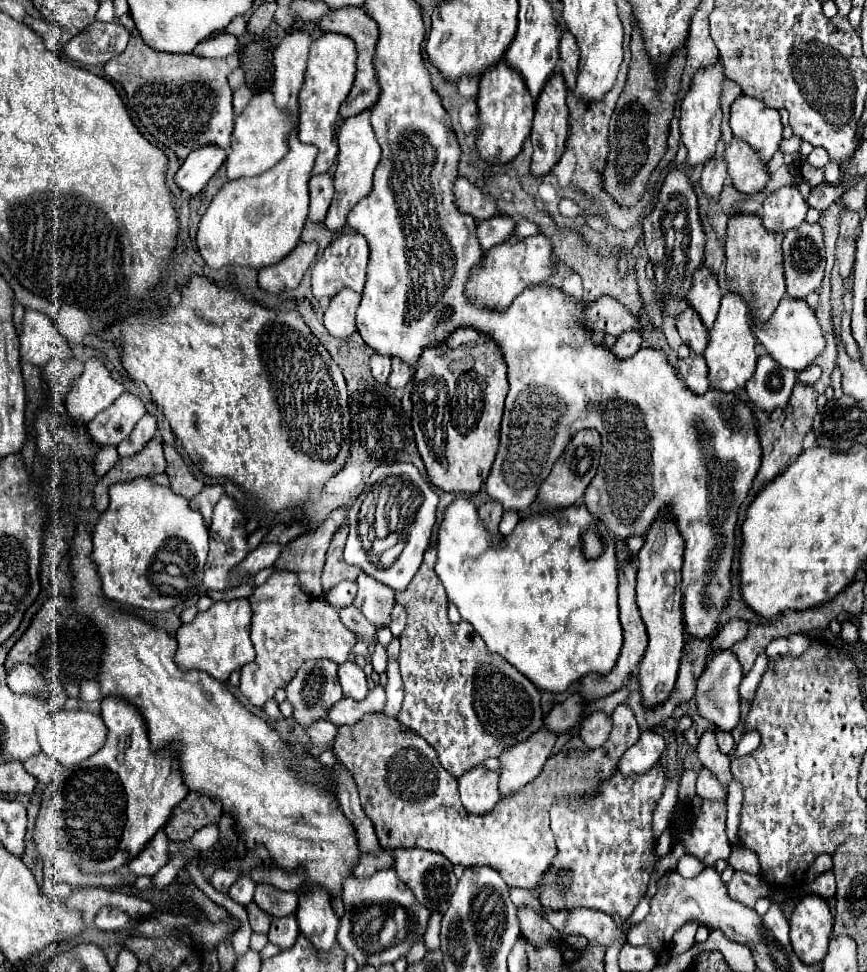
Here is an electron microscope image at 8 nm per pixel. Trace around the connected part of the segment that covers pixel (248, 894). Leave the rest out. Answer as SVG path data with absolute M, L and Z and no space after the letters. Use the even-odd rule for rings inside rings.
M241 875L241 877L231 885L231 889L229 889L227 895L229 895L235 903L247 907L247 905L253 901L255 885L257 885L257 883L255 883L249 875Z

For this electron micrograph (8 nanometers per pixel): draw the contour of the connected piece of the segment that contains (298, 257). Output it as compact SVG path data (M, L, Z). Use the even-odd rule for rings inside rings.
M299 243L287 259L259 269L259 287L267 293L281 293L287 289L295 289L307 271L307 267L313 263L317 255L315 243Z

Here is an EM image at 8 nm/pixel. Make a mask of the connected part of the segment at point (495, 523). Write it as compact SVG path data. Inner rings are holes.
M487 501L479 507L479 515L481 515L485 527L493 533L499 531L499 521L501 521L501 515L503 515L503 507L499 507L499 505L501 503L497 503L497 501Z

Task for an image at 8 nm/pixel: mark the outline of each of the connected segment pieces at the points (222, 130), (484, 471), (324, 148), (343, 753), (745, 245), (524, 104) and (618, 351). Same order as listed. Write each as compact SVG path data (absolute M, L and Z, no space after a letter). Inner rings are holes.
M133 35L127 49L105 63L105 75L121 83L127 103L137 113L141 125L161 145L169 147L177 159L185 159L203 145L217 145L229 151L235 113L227 75L237 67L237 53L221 59L205 59L193 53L161 53L147 47L139 35Z
M459 327L445 341L435 347L423 349L415 375L411 379L413 415L411 427L419 455L425 463L431 483L449 493L477 493L485 477L491 471L499 445L499 423L503 415L503 403L509 391L507 367L501 349L485 333L475 327Z
M323 33L311 45L305 81L299 91L299 141L317 147L313 175L327 173L337 157L335 121L339 117L341 103L351 91L351 81L355 81L355 61L357 61L355 43L347 35Z
M619 703L611 713L611 721L613 729L603 747L559 751L531 783L509 797L501 797L499 803L483 815L465 811L459 791L455 789L455 779L443 769L435 749L397 719L387 719L383 713L371 713L355 725L339 727L333 753L353 775L361 807L373 821L383 849L419 847L441 853L453 865L463 865L465 869L489 865L509 887L535 889L555 857L555 839L549 829L551 803L563 795L595 793L597 785L617 771L623 751L639 739L641 731L629 705Z
M735 213L729 219L727 243L725 243L725 253L727 253L725 273L733 281L733 291L739 293L749 303L749 307L755 309L757 321L767 321L785 295L781 241L783 233L767 231L759 215Z
M499 61L491 65L481 77L479 77L479 155L493 163L507 163L511 161L521 149L525 137L529 137L531 123L533 123L533 109L535 99L531 99L531 93L527 93L527 85L523 83L523 77L513 69L507 67L505 61Z
M627 331L627 333L623 333L619 339L617 339L617 343L611 347L613 351L615 351L615 355L619 355L621 359L623 357L629 357L629 355L633 355L635 351L639 351L639 347L641 347L641 333L639 331Z

